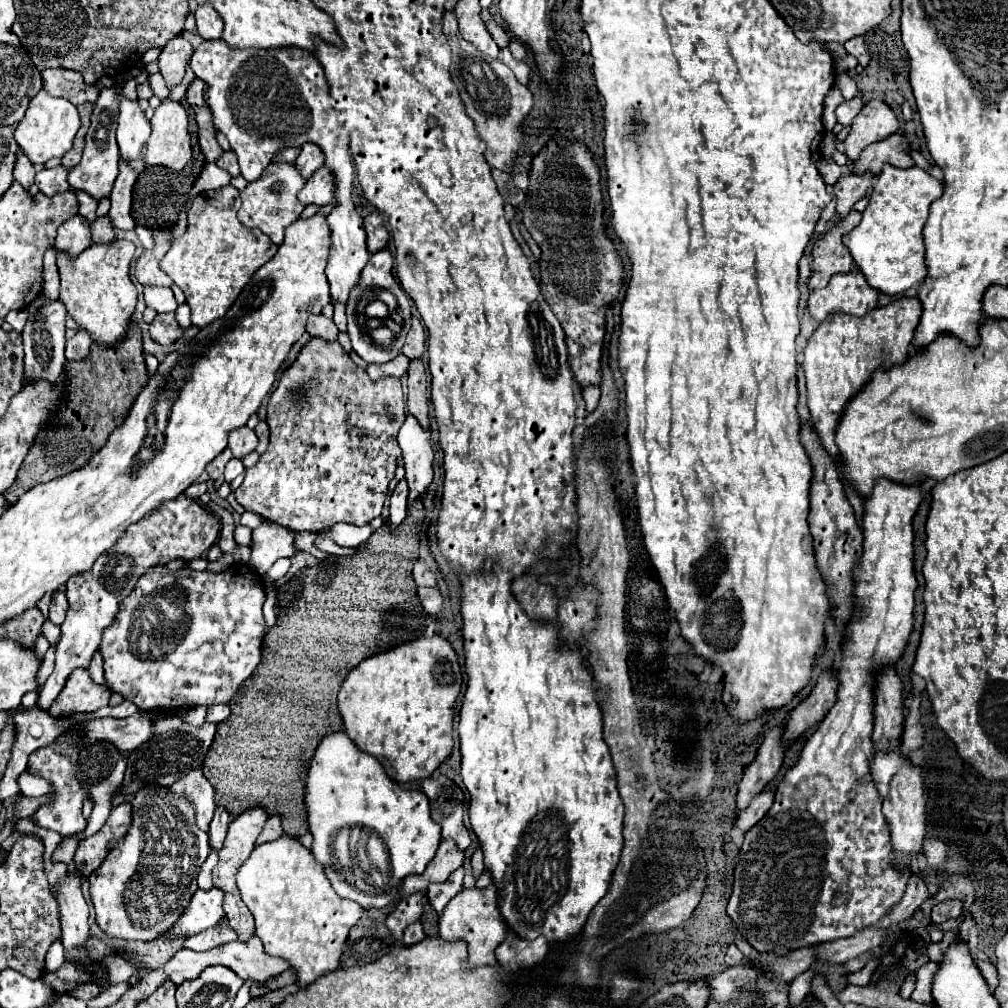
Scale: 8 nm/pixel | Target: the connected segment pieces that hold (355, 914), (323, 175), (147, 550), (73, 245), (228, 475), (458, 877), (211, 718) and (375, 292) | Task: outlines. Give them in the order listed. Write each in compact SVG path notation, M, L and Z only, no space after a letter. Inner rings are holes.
M282 833L274 841L256 845L250 857L240 865L236 879L242 899L256 919L256 935L262 939L268 955L278 955L286 959L298 971L300 983L306 985L316 979L316 973L338 969L344 939L348 937L350 927L356 925L366 911L358 903L338 897L338 893L332 889L330 879L324 873L324 867L312 857L312 851L298 841L298 837Z
M320 167L304 185L304 189L298 193L298 201L306 205L324 207L332 203L332 175L326 167Z
M178 495L178 499L164 503L164 507L148 515L148 519L130 525L124 539L120 539L120 543L116 543L112 551L106 551L104 555L100 555L100 559L96 559L92 571L70 579L66 583L66 597L70 607L66 621L60 625L62 635L56 645L56 667L40 691L38 707L48 709L62 691L68 675L76 667L90 665L94 651L100 647L102 631L112 623L120 601L134 589L136 581L150 567L154 567L156 563L168 563L172 559L196 559L214 545L218 533L220 521L216 519L216 515L212 515L212 511L206 511L194 499Z
M80 213L72 215L66 223L62 223L58 227L58 235L56 235L56 243L54 243L56 249L68 251L70 255L82 253L92 243L90 227L92 227L92 223L88 219L84 219Z
M230 459L228 465L226 465L226 471L224 471L224 479L230 483L230 481L236 479L242 471L244 471L244 463L242 463L242 459Z
M459 867L456 871L452 871L452 875L444 883L432 883L428 886L428 900L436 913L442 913L444 907L450 903L450 899L462 889L464 874L464 868Z
M210 705L206 721L208 723L222 723L224 719L230 717L230 707L228 705Z
M388 249L372 253L370 261L362 269L360 281L354 285L354 289L350 293L350 299L348 299L348 305L346 305L348 333L350 333L350 339L352 339L352 349L368 363L384 363L386 359L396 357L400 353L402 343L404 343L404 335L408 333L408 323L410 323L410 317L412 317L410 315L412 301L402 291L398 281L394 279L392 267L394 267L394 257ZM382 291L390 291L396 297L396 307L388 309L386 313L380 313L380 315L368 313L370 307L380 301Z

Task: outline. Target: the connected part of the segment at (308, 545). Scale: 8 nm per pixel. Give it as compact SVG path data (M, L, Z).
M303 531L303 534L302 532L296 533L294 545L301 551L314 553L314 555L318 555L320 559L324 559L324 557L326 557L326 553L320 553L314 545L316 537L317 533L310 533L307 531Z

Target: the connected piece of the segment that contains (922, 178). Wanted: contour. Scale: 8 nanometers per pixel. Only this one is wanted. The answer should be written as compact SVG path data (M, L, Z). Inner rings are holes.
M884 165L876 185L872 187L870 203L862 213L860 225L844 235L844 245L850 249L850 255L872 287L888 295L898 295L926 277L928 267L922 229L926 225L930 205L938 197L942 197L942 183L924 169L898 169Z

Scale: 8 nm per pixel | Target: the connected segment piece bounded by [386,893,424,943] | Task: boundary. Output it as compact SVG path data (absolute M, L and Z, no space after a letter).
M416 893L408 899L404 899L396 911L392 915L388 915L386 919L386 927L390 929L390 933L394 935L394 939L400 943L402 941L402 935L404 935L404 929L414 923L416 919L420 919L422 915L422 903L424 903L424 893Z

